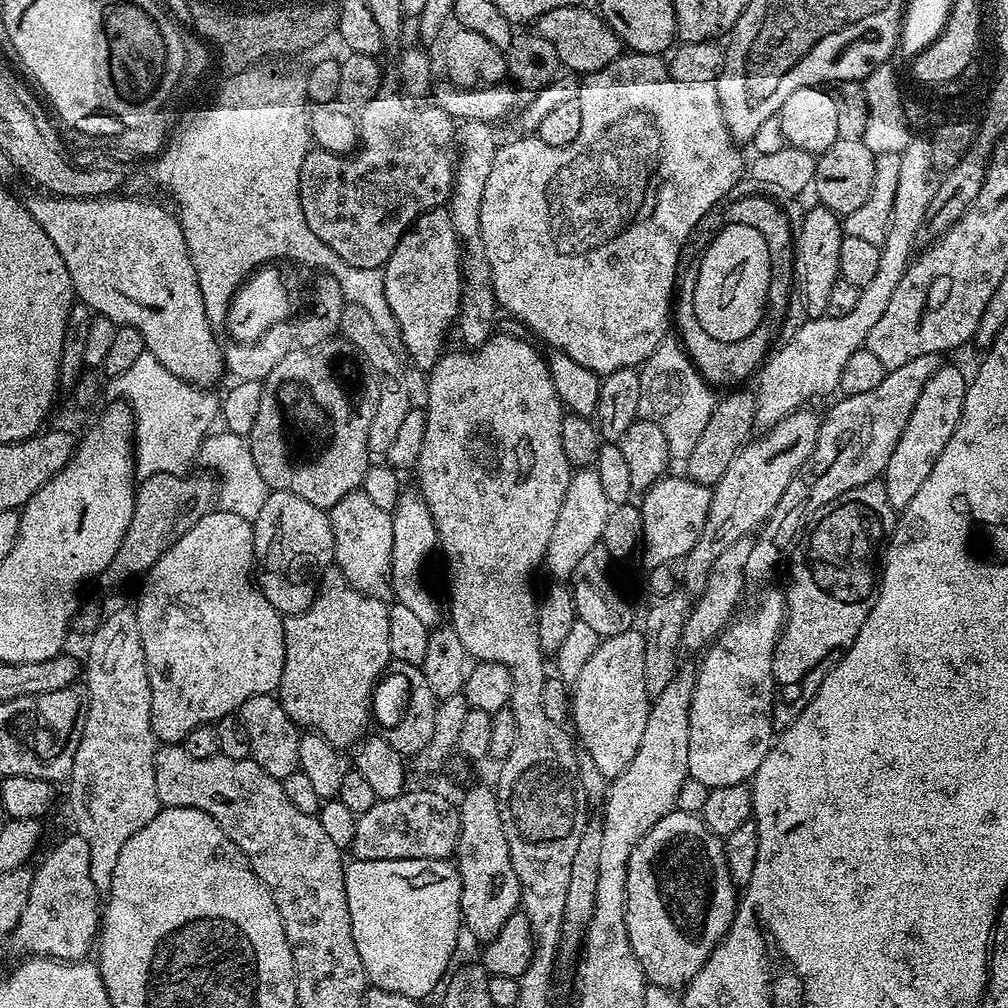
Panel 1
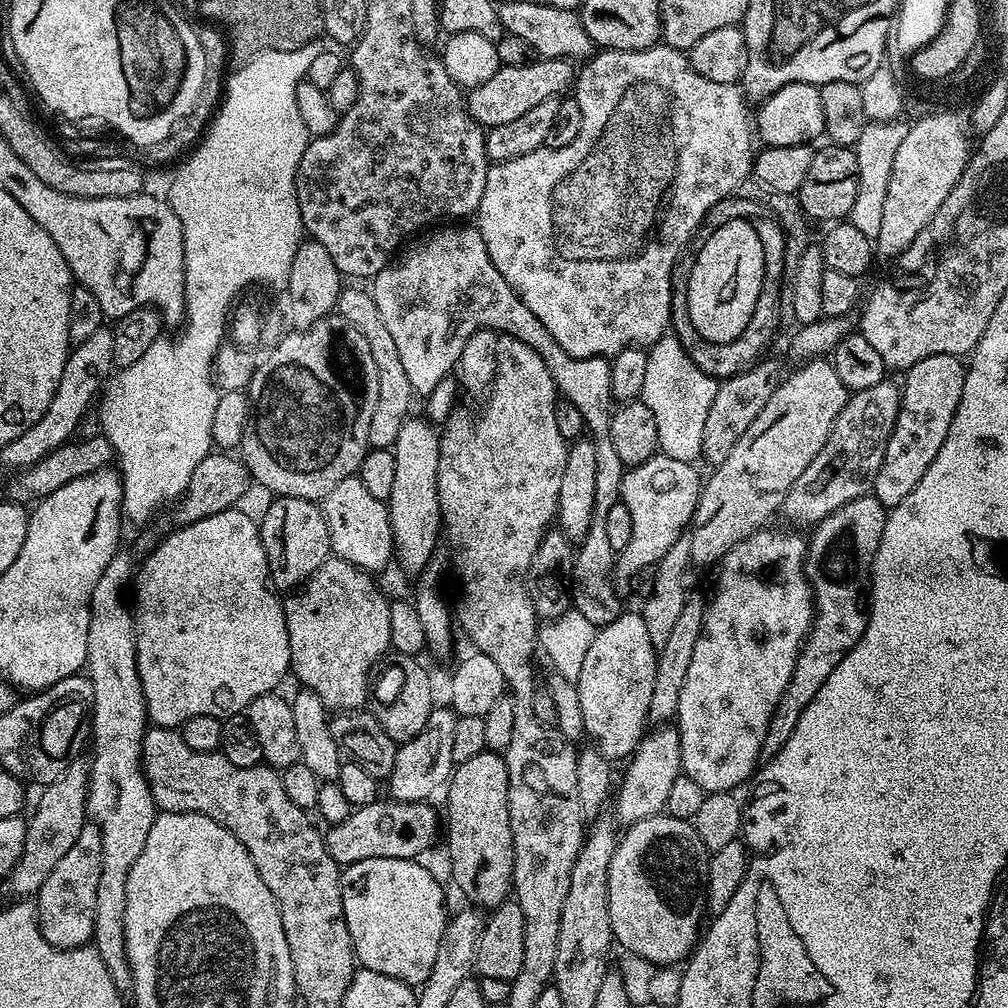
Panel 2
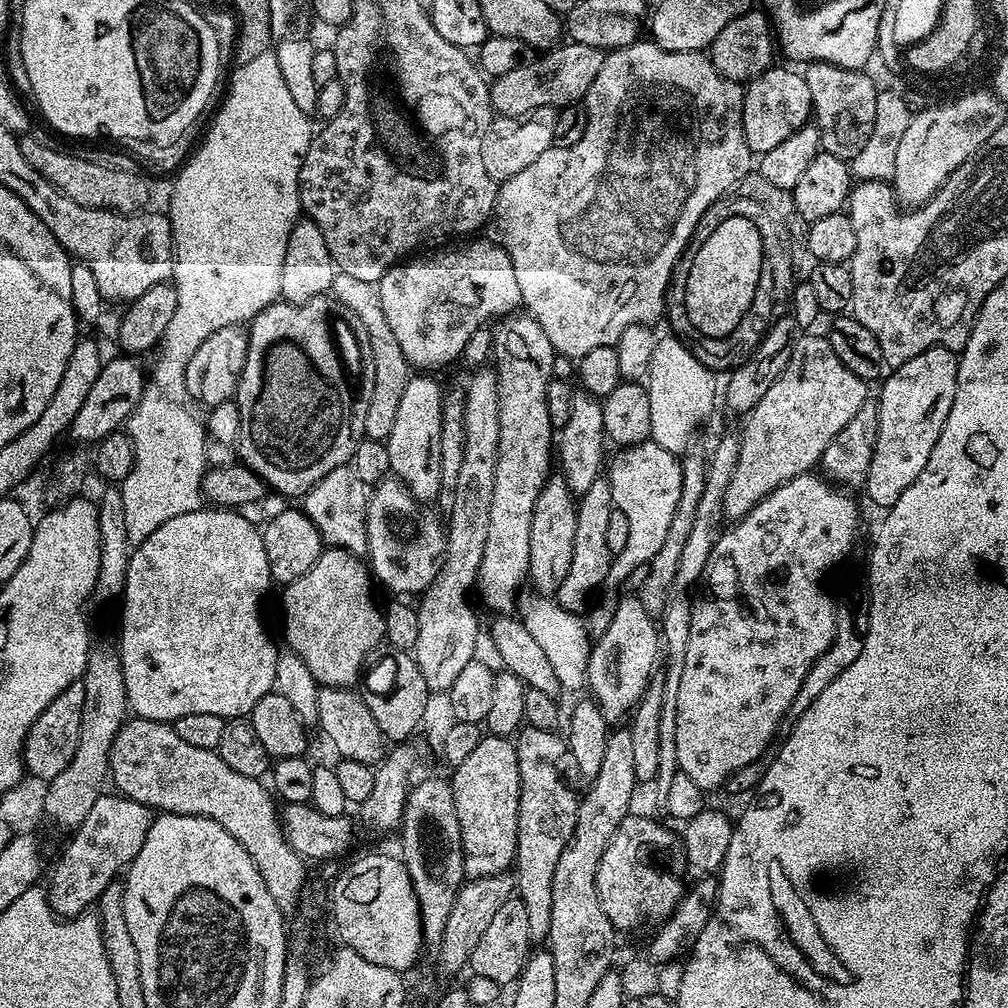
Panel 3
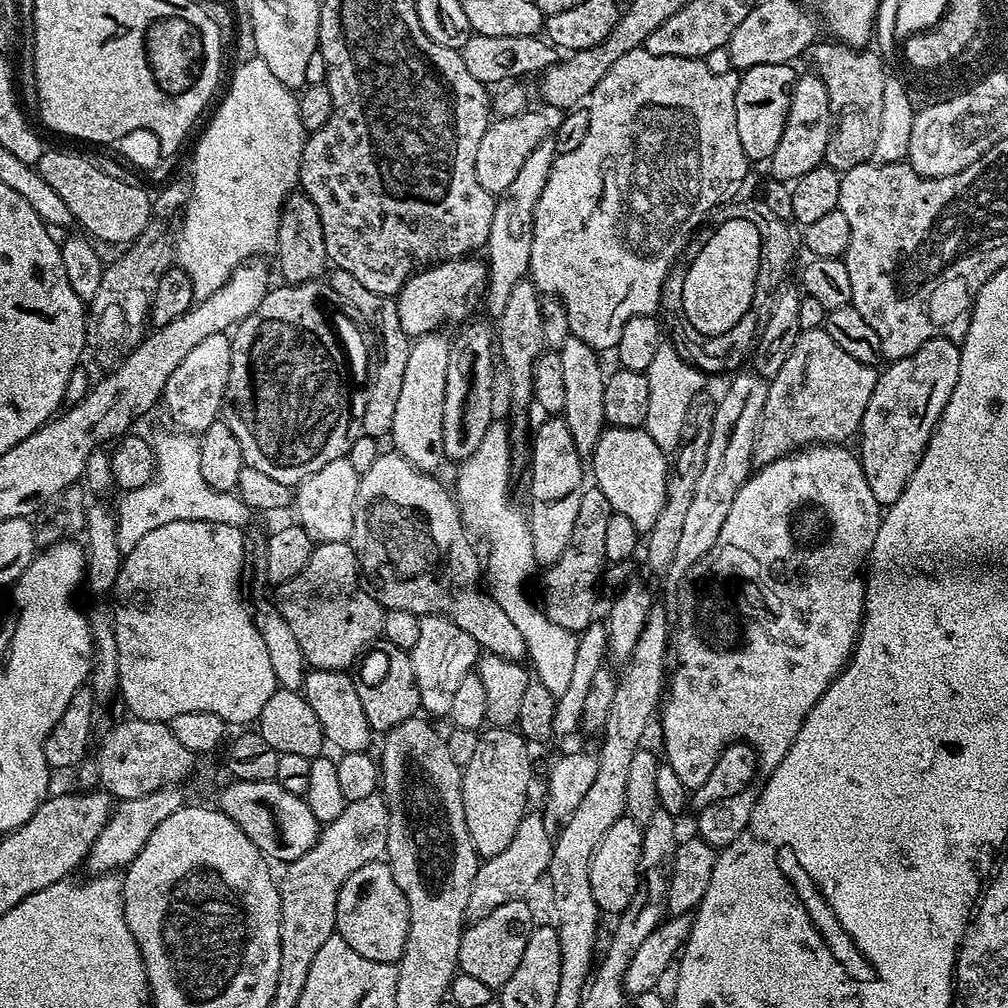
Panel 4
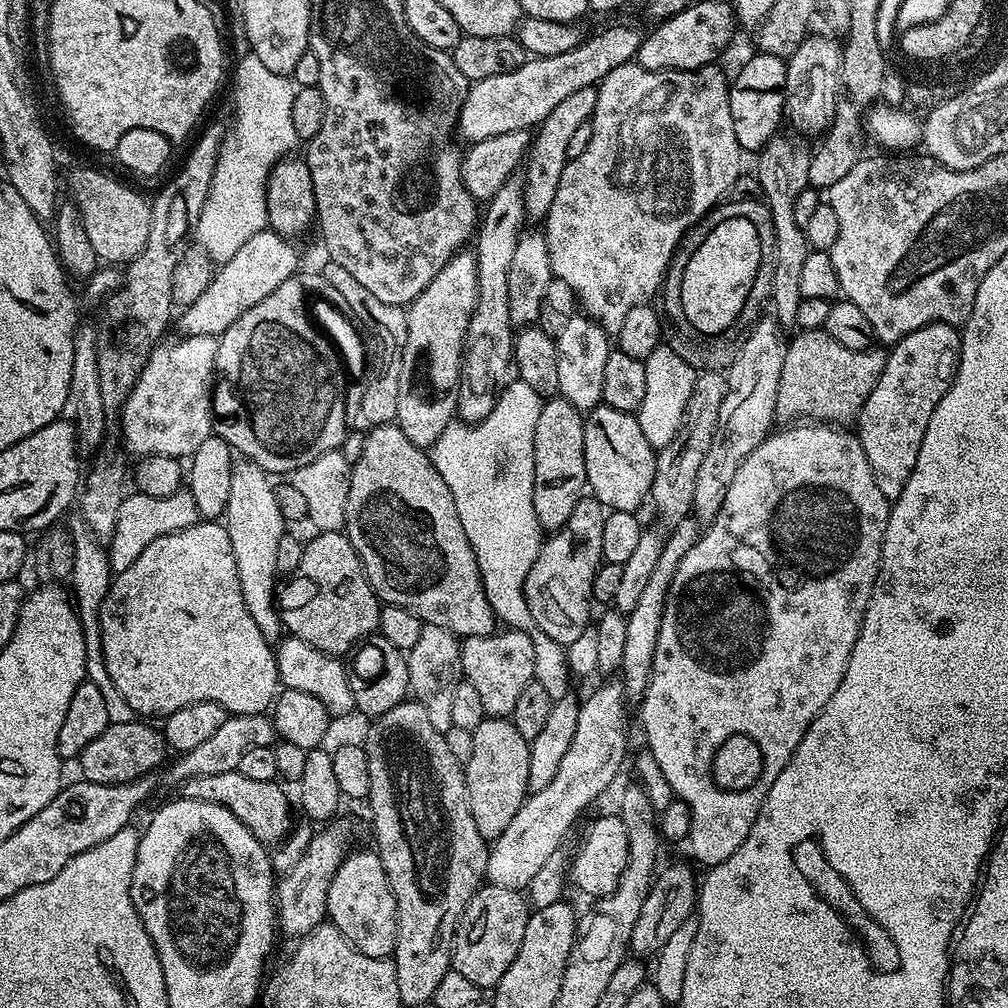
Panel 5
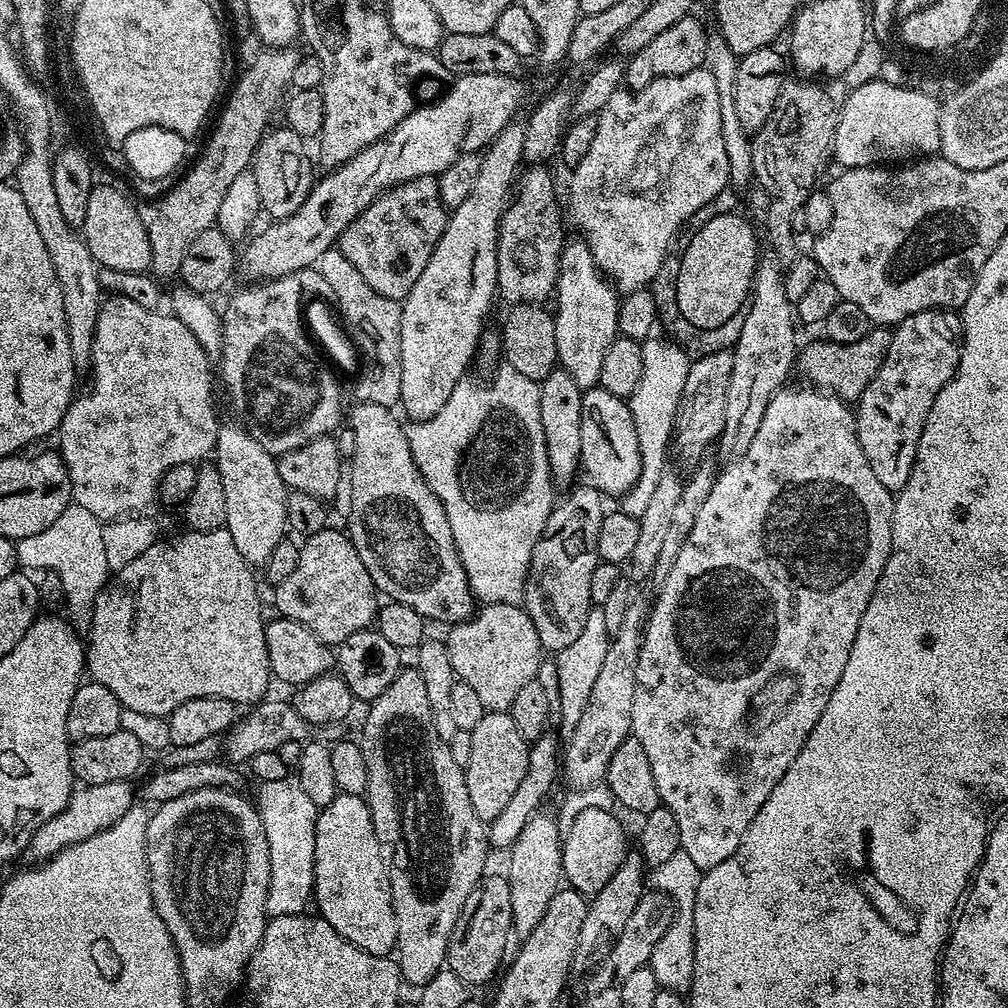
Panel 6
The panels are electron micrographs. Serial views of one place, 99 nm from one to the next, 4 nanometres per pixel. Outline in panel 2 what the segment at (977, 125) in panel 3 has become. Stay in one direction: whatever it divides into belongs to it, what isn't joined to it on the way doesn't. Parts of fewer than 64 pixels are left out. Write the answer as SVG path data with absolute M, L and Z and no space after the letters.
M936 110L933 116L924 116L916 125L913 123L909 127L894 157L886 202L883 203L881 229L874 239L874 248L879 255L881 252L889 258L901 256L910 242L926 230L934 214L938 214L938 206L946 202L950 190L954 190L962 178L969 157L964 144L960 124L952 114Z

